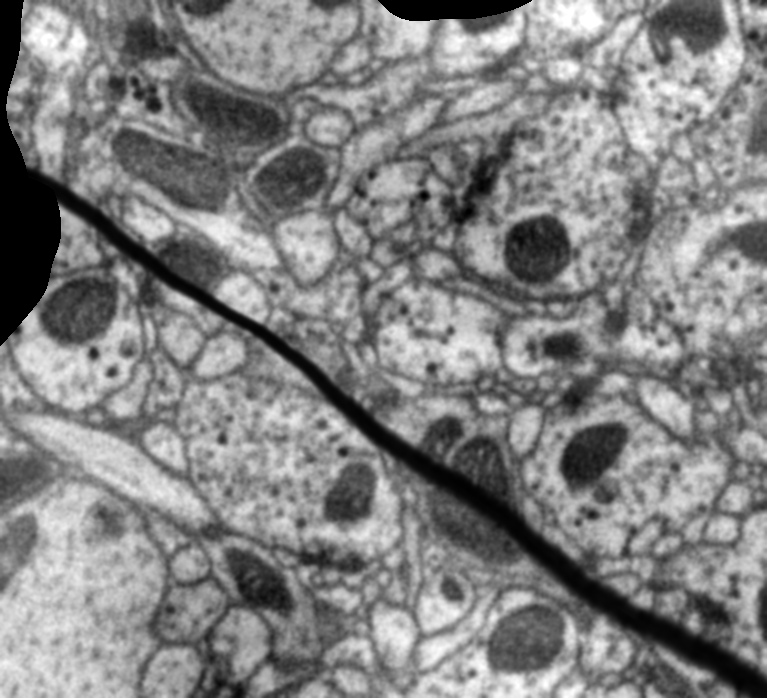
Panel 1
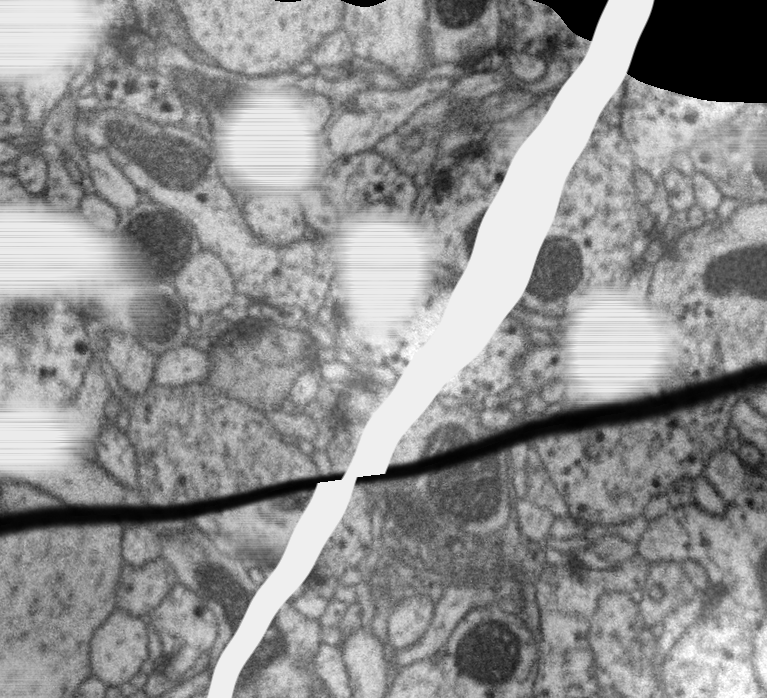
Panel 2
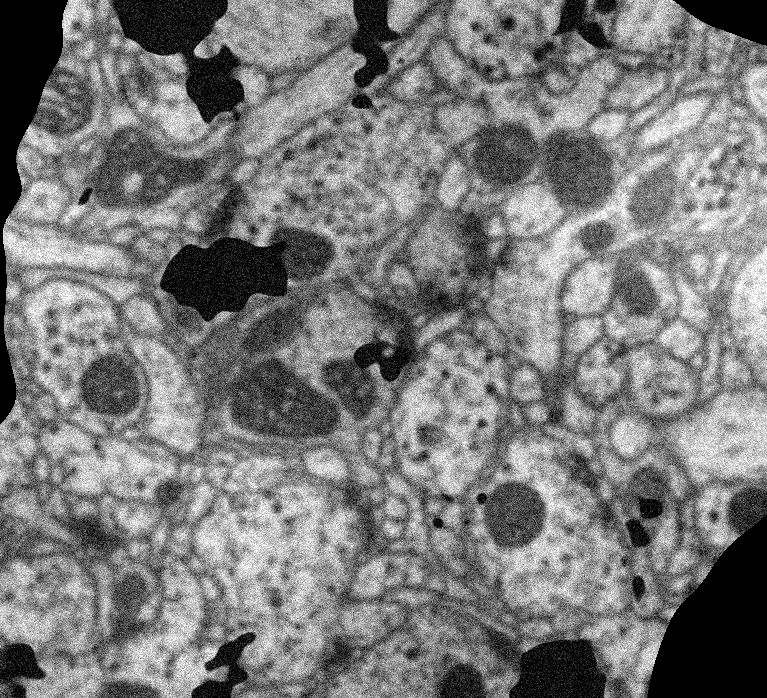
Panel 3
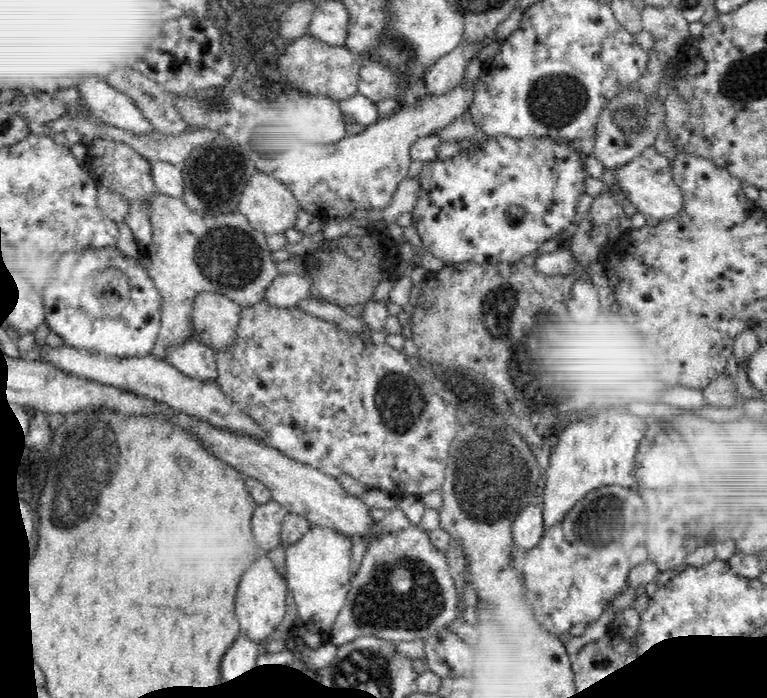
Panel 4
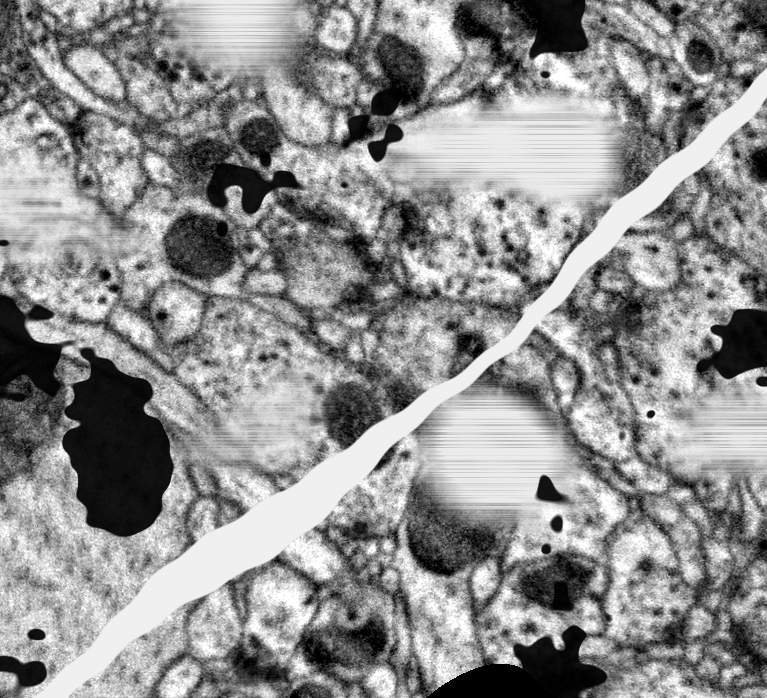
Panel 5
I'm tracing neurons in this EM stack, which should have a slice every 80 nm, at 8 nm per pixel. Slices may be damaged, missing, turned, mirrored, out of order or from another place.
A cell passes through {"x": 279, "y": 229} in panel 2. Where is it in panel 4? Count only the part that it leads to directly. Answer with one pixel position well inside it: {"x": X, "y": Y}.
{"x": 318, "y": 119}

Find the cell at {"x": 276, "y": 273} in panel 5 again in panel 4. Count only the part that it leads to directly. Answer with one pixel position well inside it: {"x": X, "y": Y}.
{"x": 287, "y": 291}

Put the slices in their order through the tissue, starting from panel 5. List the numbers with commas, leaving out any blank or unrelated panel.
5, 4, 3, 2, 1

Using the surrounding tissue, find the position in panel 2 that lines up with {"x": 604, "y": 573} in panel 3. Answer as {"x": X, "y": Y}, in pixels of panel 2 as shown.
{"x": 592, "y": 161}

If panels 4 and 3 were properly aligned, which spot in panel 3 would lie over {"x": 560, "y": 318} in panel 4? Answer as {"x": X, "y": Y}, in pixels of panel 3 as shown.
{"x": 315, "y": 434}

